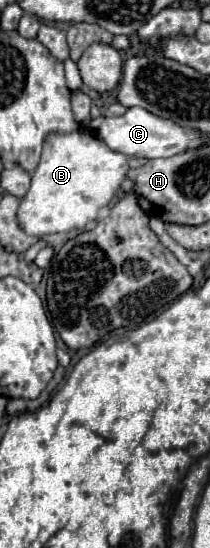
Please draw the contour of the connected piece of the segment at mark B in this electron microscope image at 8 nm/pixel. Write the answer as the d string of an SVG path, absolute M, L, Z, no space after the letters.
M91 131L49 133L41 161L31 177L31 187L21 199L17 221L27 235L35 237L85 229L97 217L97 211L115 197L127 171L127 155L111 151Z

